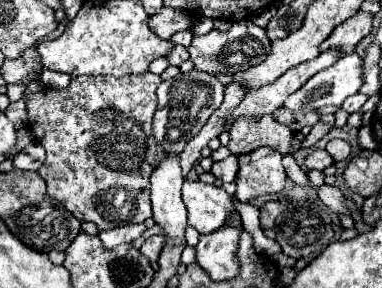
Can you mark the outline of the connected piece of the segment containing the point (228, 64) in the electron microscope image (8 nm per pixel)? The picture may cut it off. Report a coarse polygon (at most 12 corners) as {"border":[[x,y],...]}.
{"border":[[250,19],[194,37],[198,71],[236,73],[262,63],[266,29]]}

